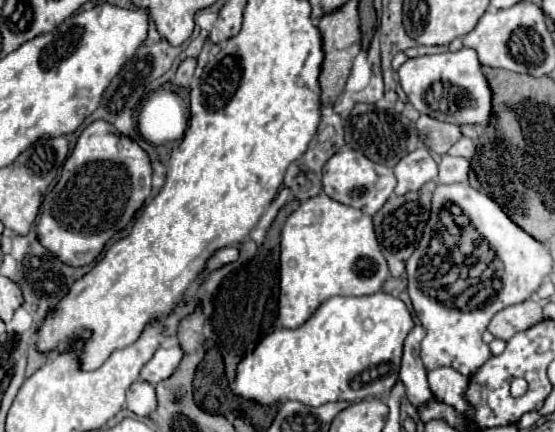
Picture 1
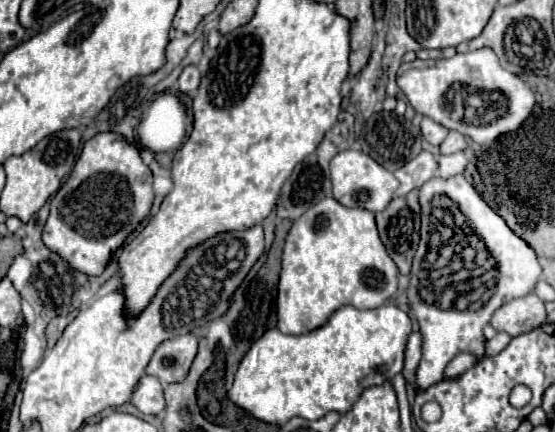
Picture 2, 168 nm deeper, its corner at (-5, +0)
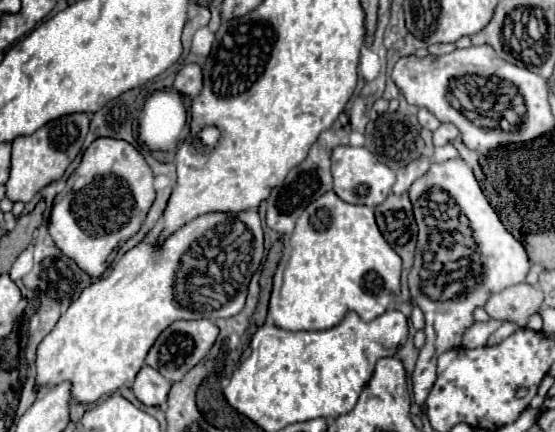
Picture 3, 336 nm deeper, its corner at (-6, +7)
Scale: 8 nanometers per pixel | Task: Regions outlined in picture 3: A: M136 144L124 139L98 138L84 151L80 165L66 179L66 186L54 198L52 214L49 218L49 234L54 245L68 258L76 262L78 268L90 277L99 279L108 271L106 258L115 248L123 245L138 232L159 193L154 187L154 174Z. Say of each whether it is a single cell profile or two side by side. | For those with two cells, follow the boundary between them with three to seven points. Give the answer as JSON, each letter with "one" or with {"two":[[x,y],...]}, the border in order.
{"A":"one"}

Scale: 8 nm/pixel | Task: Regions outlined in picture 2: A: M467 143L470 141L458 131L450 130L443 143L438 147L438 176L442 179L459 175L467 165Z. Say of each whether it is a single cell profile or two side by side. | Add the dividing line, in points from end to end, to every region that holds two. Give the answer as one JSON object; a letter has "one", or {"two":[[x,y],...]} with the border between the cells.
{"A":{"two":[[466,152],[457,151],[439,154]]}}

